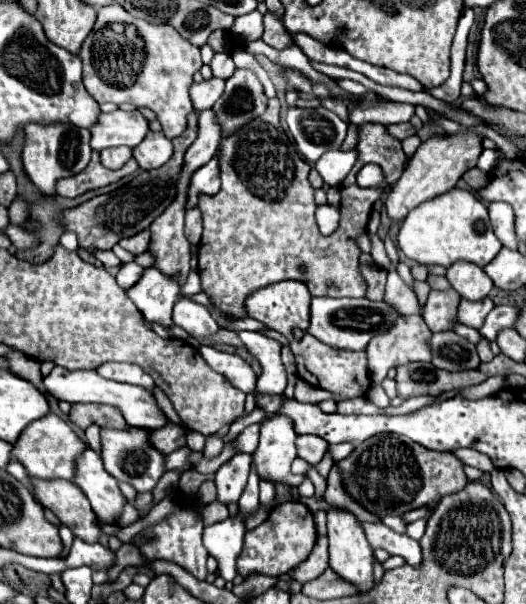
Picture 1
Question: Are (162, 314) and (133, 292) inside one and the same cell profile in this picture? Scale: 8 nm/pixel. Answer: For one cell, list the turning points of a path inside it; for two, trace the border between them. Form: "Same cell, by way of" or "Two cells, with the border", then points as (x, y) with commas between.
Same cell, by way of (148, 303)

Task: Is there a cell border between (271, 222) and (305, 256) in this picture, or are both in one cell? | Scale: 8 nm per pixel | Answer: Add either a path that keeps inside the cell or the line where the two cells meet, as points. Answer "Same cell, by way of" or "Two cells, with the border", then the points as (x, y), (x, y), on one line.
Same cell, by way of (299, 243), (306, 249)

